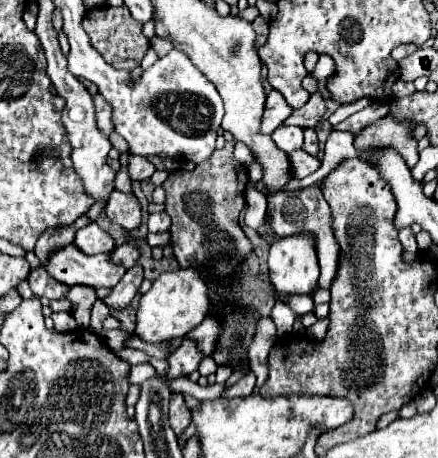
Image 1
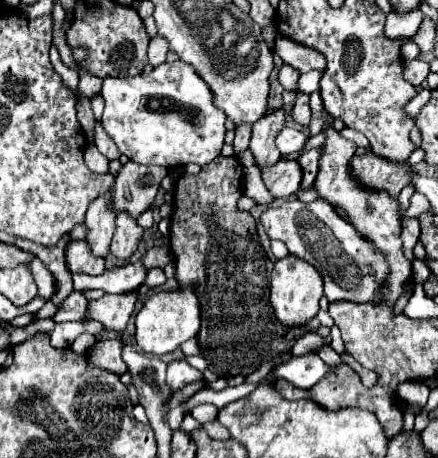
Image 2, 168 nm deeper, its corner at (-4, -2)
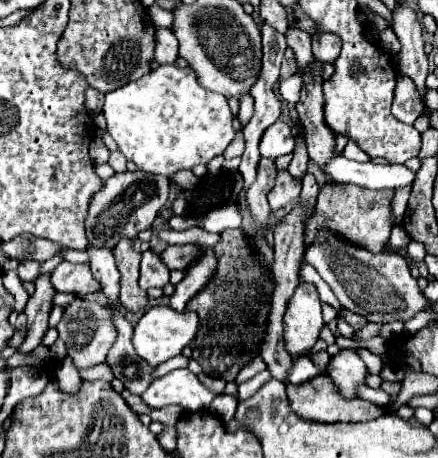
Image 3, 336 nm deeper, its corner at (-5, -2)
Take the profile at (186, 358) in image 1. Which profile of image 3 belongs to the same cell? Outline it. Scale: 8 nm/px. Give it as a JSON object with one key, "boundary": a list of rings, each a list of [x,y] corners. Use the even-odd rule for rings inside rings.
{"boundary":[[[174,370],[162,378],[156,378],[150,388],[144,392],[142,400],[152,408],[164,408],[170,404],[178,404],[186,410],[202,410],[208,408],[216,394],[206,390],[198,378],[188,370]]]}

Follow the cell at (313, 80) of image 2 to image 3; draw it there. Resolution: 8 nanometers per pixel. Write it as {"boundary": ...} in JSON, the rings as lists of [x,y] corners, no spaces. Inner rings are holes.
{"boundary":[[[298,72],[294,76],[290,76],[288,80],[280,82],[280,94],[290,104],[300,100],[300,90],[302,90],[302,76]]]}

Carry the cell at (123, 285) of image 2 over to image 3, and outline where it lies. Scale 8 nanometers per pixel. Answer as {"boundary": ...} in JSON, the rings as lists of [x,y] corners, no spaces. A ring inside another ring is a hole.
{"boundary":[[[146,250],[142,254],[142,264],[140,264],[140,288],[142,290],[148,290],[152,286],[166,286],[168,284],[168,278],[170,278],[170,270],[162,264],[160,256],[154,254],[152,250]]]}

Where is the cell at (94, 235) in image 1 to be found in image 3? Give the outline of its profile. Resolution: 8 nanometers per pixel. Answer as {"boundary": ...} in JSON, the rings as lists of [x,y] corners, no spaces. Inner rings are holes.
{"boundary":[[[62,260],[56,266],[50,280],[58,292],[76,292],[80,298],[84,298],[88,292],[94,292],[100,288],[100,282],[96,282],[96,278],[92,278],[88,264],[74,264],[68,260]]]}

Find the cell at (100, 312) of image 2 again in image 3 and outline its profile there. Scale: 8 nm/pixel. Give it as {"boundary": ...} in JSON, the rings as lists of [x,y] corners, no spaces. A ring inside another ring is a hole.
{"boundary":[[[76,298],[66,310],[62,320],[58,322],[58,334],[68,346],[68,356],[74,360],[78,368],[88,368],[104,362],[108,350],[112,348],[112,342],[116,340],[116,326],[112,326],[112,314],[108,306],[102,306],[92,300]]]}

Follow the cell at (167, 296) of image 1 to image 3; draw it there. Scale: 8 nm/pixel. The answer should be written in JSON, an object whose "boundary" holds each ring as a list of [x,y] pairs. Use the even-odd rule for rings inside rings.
{"boundary":[[[162,304],[160,306],[152,306],[152,308],[148,308],[142,314],[138,324],[134,326],[132,344],[134,344],[134,348],[136,348],[140,358],[144,358],[152,366],[158,366],[162,362],[166,362],[168,358],[178,356],[182,352],[182,348],[188,346],[196,338],[198,324],[200,322],[198,322],[198,314],[196,312],[190,312],[190,310],[178,312],[178,310],[172,310],[170,306],[162,306]]]}

